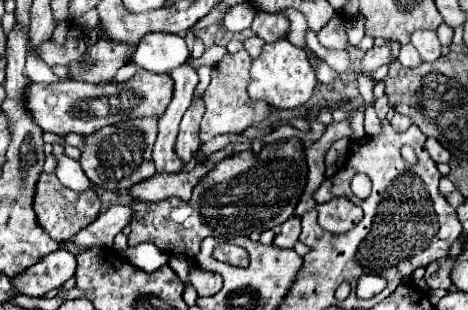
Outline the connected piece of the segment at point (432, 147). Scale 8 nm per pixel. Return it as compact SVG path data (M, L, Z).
M427 138L427 152L431 154L431 158L439 164L439 162L449 162L451 160L451 154L449 154L449 150L445 150L435 138Z

